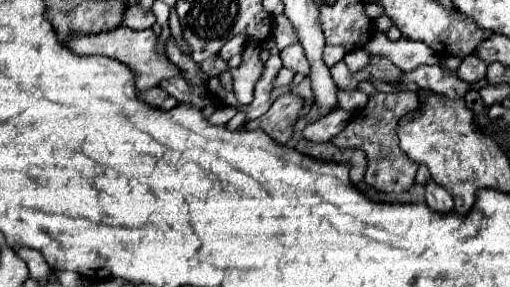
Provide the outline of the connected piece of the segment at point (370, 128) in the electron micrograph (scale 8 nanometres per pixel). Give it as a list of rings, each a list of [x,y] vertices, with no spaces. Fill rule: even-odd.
[[[401,91],[401,93],[377,93],[369,97],[369,103],[363,111],[359,111],[339,135],[331,139],[331,143],[339,149],[361,149],[367,155],[367,169],[365,169],[365,183],[381,193],[397,193],[401,195],[415,183],[415,175],[419,165],[411,161],[401,149],[397,139],[397,125],[407,115],[419,109],[417,93]]]

